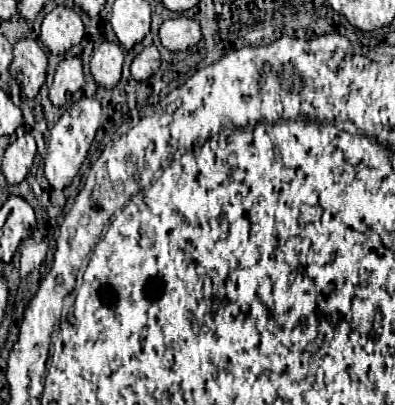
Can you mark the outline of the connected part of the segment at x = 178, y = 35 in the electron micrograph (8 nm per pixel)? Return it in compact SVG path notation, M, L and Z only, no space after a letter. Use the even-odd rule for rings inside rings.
M175 17L167 19L159 29L161 45L169 51L185 51L199 43L201 39L201 27L193 19L187 17Z

